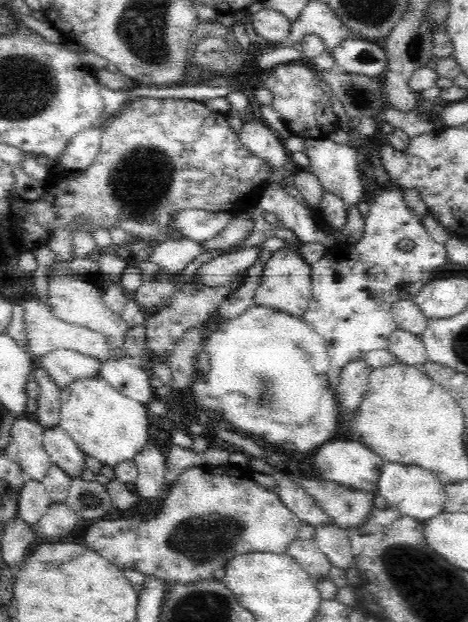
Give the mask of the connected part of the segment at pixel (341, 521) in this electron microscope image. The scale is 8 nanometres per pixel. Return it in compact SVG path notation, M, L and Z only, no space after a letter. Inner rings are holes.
M298 479L297 484L344 530L364 523L366 516L374 508L376 493L356 491L327 479Z

